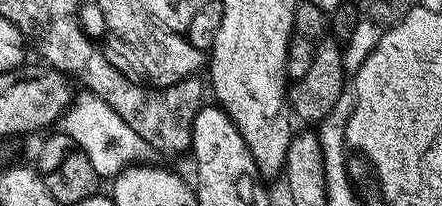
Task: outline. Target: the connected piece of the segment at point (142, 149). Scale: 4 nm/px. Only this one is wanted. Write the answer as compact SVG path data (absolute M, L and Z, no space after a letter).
M83 92L75 97L60 119L60 130L72 136L72 140L76 140L76 144L88 152L88 160L92 160L92 168L96 168L99 179L112 180L121 170L151 161L152 151L148 140L124 124L124 120L120 120L120 112L116 112L95 94Z

